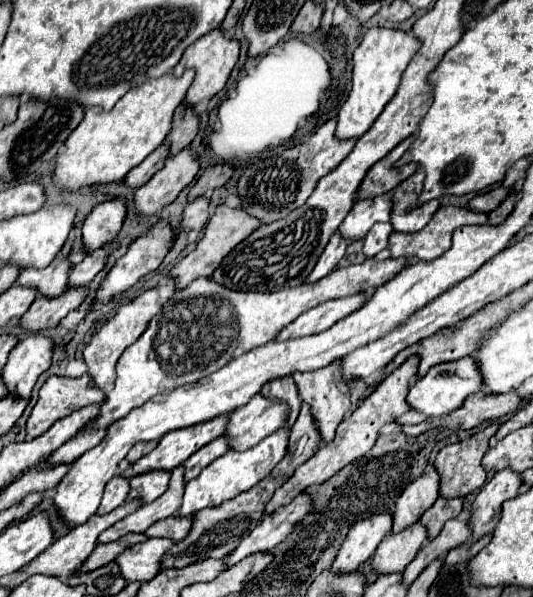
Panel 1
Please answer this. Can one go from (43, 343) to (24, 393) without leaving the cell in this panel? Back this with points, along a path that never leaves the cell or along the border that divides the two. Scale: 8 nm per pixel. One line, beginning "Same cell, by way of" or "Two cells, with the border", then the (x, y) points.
Same cell, by way of (34, 368)

